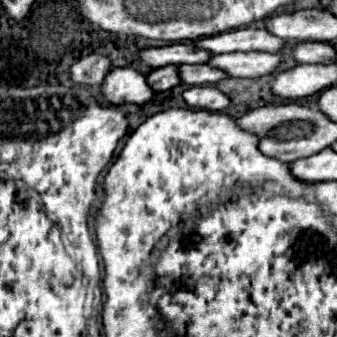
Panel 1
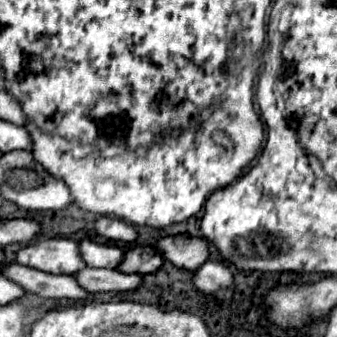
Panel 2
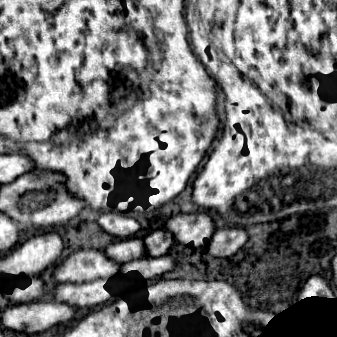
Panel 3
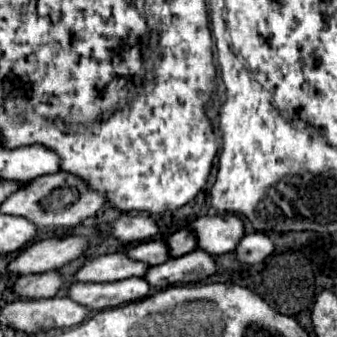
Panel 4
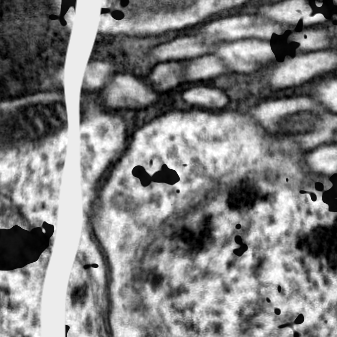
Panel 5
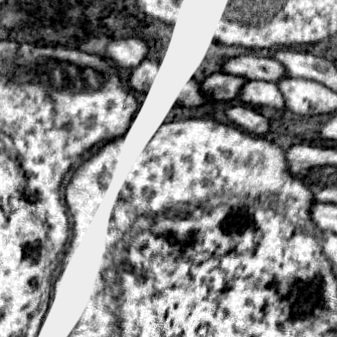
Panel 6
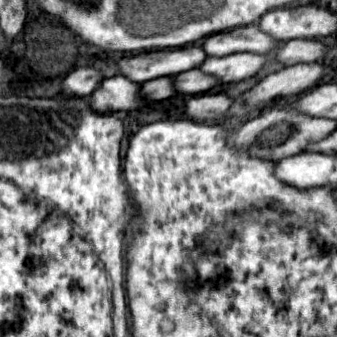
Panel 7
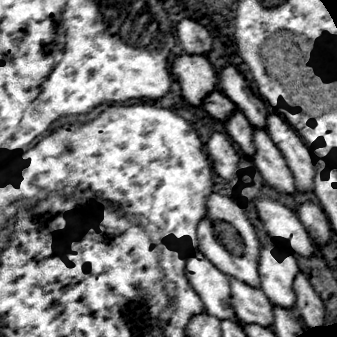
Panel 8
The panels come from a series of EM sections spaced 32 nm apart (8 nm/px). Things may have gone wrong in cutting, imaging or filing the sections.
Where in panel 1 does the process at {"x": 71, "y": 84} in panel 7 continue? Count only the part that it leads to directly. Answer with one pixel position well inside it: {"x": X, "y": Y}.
{"x": 90, "y": 70}

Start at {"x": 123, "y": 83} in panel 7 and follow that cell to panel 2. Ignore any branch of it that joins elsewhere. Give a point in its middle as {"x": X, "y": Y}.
{"x": 188, "y": 253}

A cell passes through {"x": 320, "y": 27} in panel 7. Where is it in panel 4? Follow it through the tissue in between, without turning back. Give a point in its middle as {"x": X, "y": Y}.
{"x": 37, "y": 315}

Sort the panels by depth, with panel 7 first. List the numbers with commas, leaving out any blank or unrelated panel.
7, 4, 8, 1, 3, 5, 6, 2

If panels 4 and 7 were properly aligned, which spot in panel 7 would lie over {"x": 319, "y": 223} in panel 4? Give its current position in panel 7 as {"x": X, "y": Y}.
{"x": 26, "y": 106}

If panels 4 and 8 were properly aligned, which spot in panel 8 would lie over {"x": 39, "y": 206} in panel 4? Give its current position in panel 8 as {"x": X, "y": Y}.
{"x": 239, "y": 247}

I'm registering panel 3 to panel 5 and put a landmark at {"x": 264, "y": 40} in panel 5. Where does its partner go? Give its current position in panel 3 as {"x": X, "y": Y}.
{"x": 64, "y": 284}

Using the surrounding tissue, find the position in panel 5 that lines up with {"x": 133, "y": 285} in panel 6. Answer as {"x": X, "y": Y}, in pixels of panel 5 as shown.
{"x": 149, "y": 292}

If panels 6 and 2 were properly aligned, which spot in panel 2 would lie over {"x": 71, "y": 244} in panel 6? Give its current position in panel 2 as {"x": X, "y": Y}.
{"x": 250, "y": 79}

